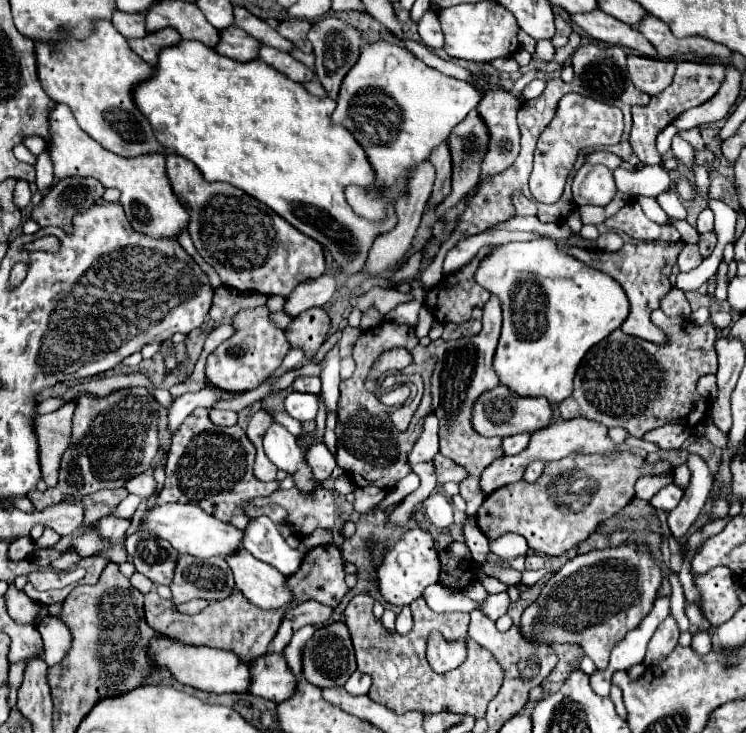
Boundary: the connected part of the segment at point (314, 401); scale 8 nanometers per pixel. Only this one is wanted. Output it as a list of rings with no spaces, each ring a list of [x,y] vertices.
[[[293,391],[285,399],[285,409],[293,419],[297,419],[301,423],[313,421],[317,417],[317,411],[319,411],[319,397]]]

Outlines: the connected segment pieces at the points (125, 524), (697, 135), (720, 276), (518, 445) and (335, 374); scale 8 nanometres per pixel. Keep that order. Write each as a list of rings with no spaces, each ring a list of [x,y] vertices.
[[[103,517],[97,523],[97,533],[101,539],[109,541],[109,549],[99,551],[97,555],[107,557],[109,561],[117,561],[117,563],[125,563],[127,561],[127,551],[125,551],[125,539],[127,539],[127,531],[131,527],[129,519],[117,519],[117,517]]]
[[[693,127],[693,129],[679,131],[679,135],[681,135],[685,141],[689,141],[689,143],[691,143],[691,145],[693,145],[697,151],[705,147],[705,143],[703,143],[703,139],[701,139],[701,129],[699,129],[699,127]]]
[[[721,261],[719,269],[717,269],[715,293],[713,293],[717,301],[725,301],[725,299],[727,299],[727,285],[729,285],[729,281],[727,281],[727,263],[725,263],[725,261]]]
[[[521,433],[521,435],[513,435],[513,437],[503,437],[503,451],[505,455],[515,455],[521,453],[527,443],[529,443],[529,433]]]
[[[339,347],[325,355],[325,367],[321,371],[321,393],[327,413],[337,415],[339,401]]]

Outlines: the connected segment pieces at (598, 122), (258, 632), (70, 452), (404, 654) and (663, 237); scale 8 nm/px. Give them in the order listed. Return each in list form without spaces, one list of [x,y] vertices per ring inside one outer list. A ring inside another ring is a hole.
[[[569,93],[559,101],[559,109],[553,121],[545,127],[535,149],[535,165],[529,179],[529,189],[539,203],[555,203],[563,195],[565,181],[577,153],[585,147],[601,147],[619,143],[623,133],[623,113],[615,105],[605,105],[603,101],[593,99],[591,95]]]
[[[149,591],[145,595],[145,621],[155,631],[169,635],[169,637],[177,637],[179,641],[187,641],[193,645],[207,645],[207,647],[231,651],[245,663],[267,653],[269,643],[273,641],[281,625],[283,613],[287,613],[287,609],[269,609],[269,611],[257,609],[257,605],[253,605],[251,601],[245,601],[243,593],[239,591],[231,593],[223,601],[209,603],[209,607],[197,615],[179,613],[173,603],[163,601],[155,591]]]
[[[129,387],[129,389],[113,391],[105,397],[79,393],[77,411],[73,417],[73,443],[61,459],[59,485],[53,489],[47,489],[45,493],[33,491],[29,493],[29,499],[37,509],[47,509],[57,505],[67,495],[83,497],[101,489],[119,489],[125,485],[125,481],[129,481],[129,477],[149,473],[157,451],[159,451],[159,403],[147,389]]]
[[[355,595],[345,609],[345,623],[349,627],[357,667],[359,671],[371,675],[373,685],[369,697],[389,707],[395,713],[421,711],[421,713],[439,713],[453,711],[473,717],[485,717],[489,701],[497,695],[503,683],[503,671],[495,657],[481,645],[477,645],[467,629],[469,629],[469,613],[433,613],[423,599],[413,601],[413,629],[407,635],[389,633],[383,629],[381,621],[373,617],[373,597],[371,595]],[[431,631],[439,631],[445,639],[463,639],[467,641],[467,659],[453,671],[433,673],[425,657],[425,645]]]
[[[629,201],[617,215],[609,217],[605,225],[613,231],[623,231],[639,241],[667,241],[675,243],[681,239],[679,231],[671,225],[657,225],[645,217],[637,201]]]

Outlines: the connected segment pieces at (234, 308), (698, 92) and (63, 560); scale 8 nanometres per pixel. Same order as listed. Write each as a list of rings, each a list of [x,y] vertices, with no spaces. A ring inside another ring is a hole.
[[[219,287],[215,289],[215,297],[213,297],[211,305],[211,319],[213,321],[225,321],[227,317],[235,315],[241,309],[247,307],[257,307],[257,305],[265,305],[269,299],[269,295],[261,295],[261,293],[239,293],[233,291],[229,287]]]
[[[679,61],[677,63],[677,71],[675,71],[675,79],[673,83],[661,91],[659,95],[651,97],[649,105],[635,105],[633,107],[633,127],[631,127],[631,135],[629,135],[629,143],[635,151],[635,155],[639,157],[639,161],[643,165],[657,165],[661,163],[661,157],[655,149],[655,137],[657,133],[667,127],[679,113],[697,107],[705,101],[709,101],[721,87],[725,79],[725,69],[721,63],[699,63],[699,61]]]
[[[67,551],[67,553],[61,553],[61,555],[53,561],[53,567],[73,567],[73,565],[77,565],[81,559],[83,559],[83,557],[81,557],[79,553]]]

